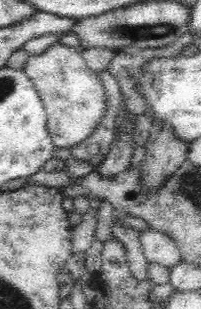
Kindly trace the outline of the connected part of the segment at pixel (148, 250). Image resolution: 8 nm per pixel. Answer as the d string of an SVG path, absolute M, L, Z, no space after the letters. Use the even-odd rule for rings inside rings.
M152 229L144 231L140 236L141 249L148 264L170 269L178 267L182 262L177 245L163 233Z

